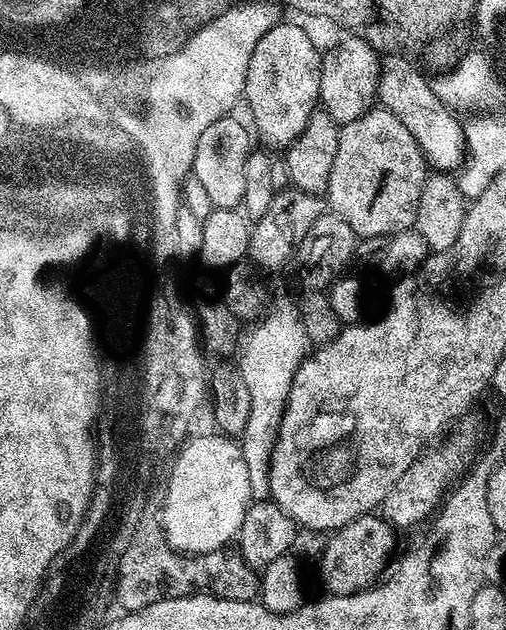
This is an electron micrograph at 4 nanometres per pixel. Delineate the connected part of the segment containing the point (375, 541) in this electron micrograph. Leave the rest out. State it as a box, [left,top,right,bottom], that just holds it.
[321,515,394,595]

